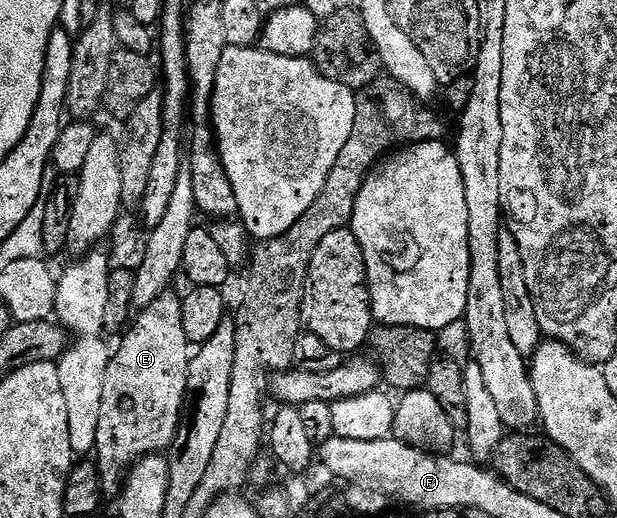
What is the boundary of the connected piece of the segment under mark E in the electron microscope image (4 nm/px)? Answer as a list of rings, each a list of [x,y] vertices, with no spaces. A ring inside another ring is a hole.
[[[172,289],[166,290],[157,299],[150,301],[148,307],[139,308],[138,314],[131,320],[130,326],[123,332],[122,338],[124,340],[121,341],[120,348],[117,351],[115,348],[111,352],[108,364],[106,365],[106,377],[102,381],[102,413],[98,417],[98,437],[96,438],[94,462],[96,468],[100,471],[100,480],[102,481],[104,494],[108,497],[119,496],[122,484],[126,478],[126,472],[131,468],[132,464],[137,463],[137,461],[146,455],[167,452],[176,436],[176,430],[180,424],[180,416],[184,414],[184,398],[188,392],[188,366],[192,360],[192,355],[190,354],[190,344],[186,337],[186,329],[182,325],[182,305],[184,301],[179,294],[176,296],[174,292],[175,290]]]

